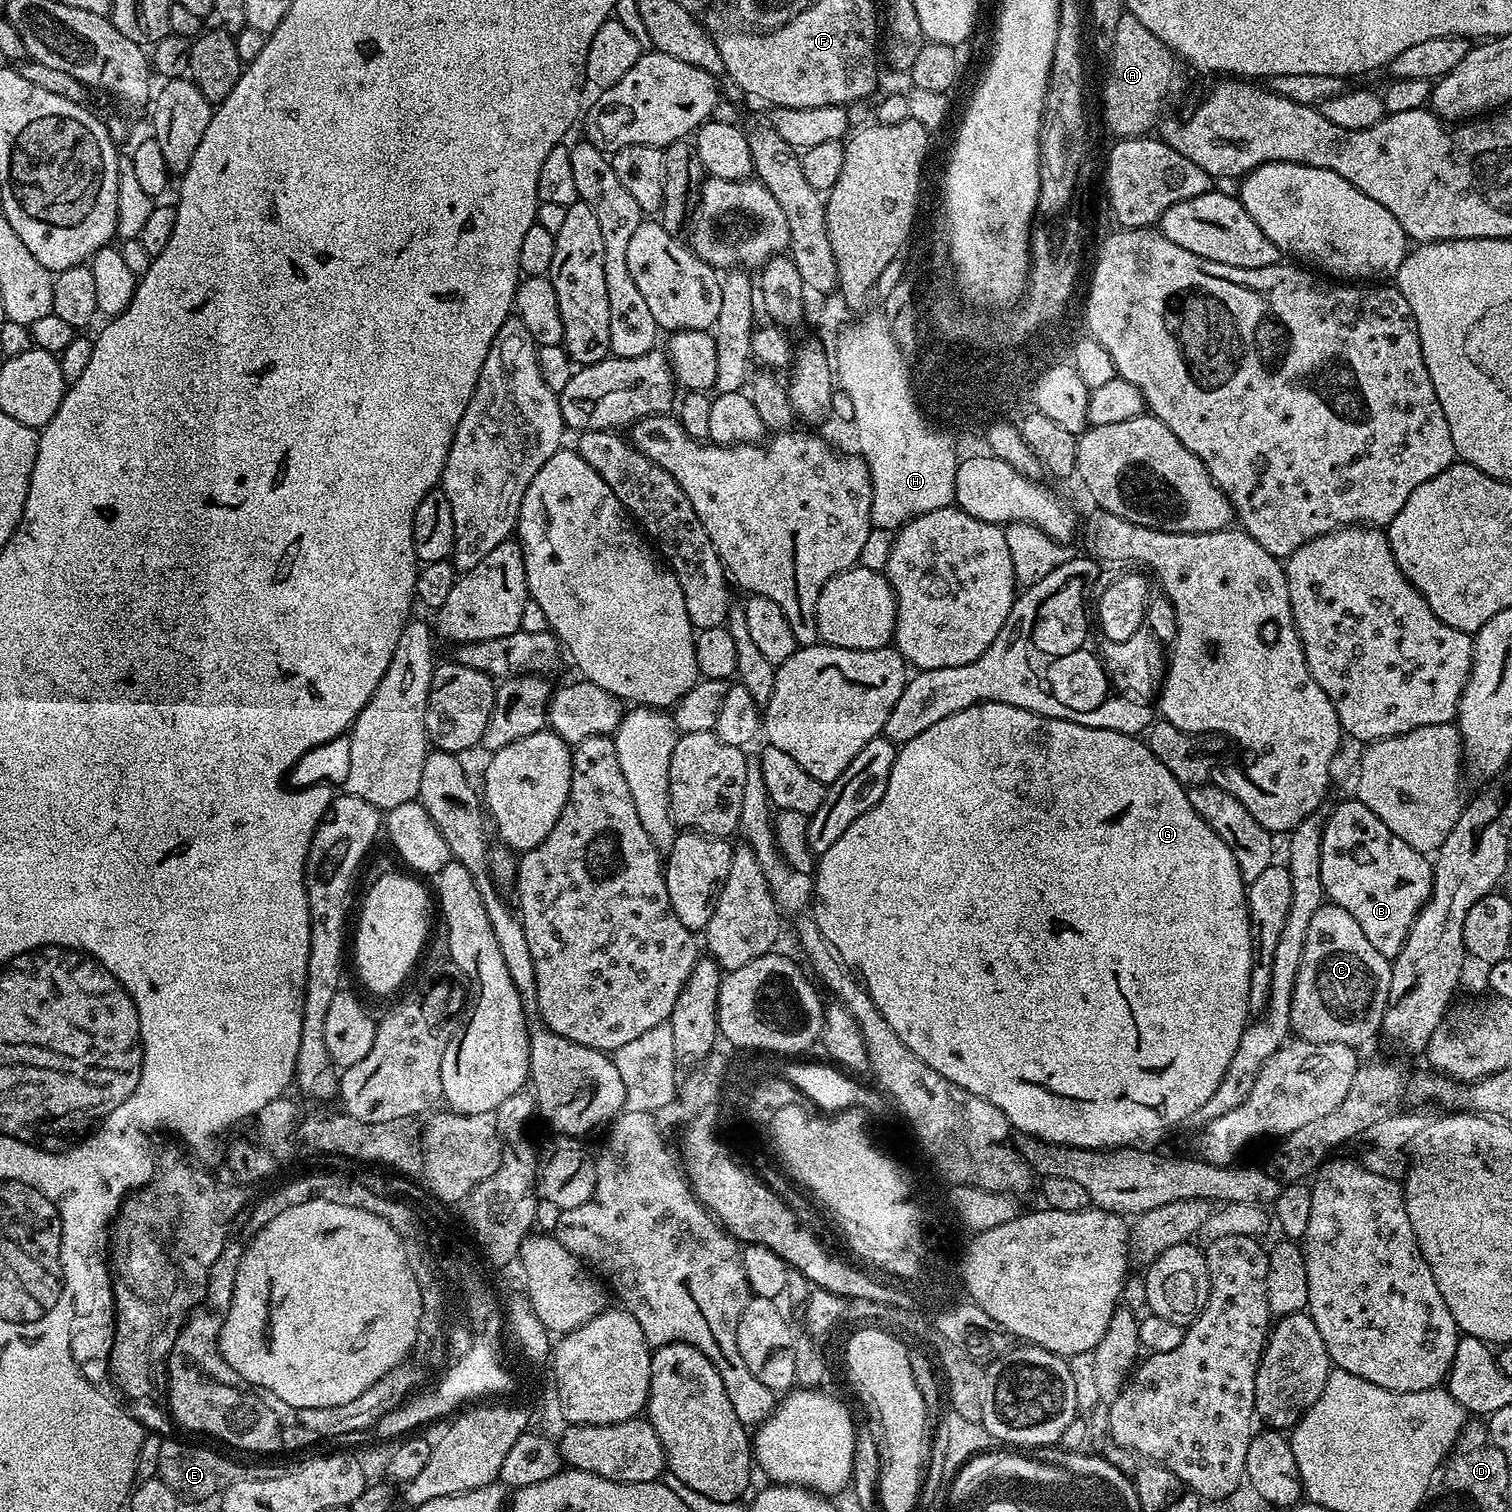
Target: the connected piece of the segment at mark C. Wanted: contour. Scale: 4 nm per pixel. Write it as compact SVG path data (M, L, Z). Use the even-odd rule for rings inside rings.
M1325 902L1310 918L1310 930L1306 934L1306 950L1302 950L1302 966L1298 970L1298 978L1294 982L1294 994L1290 1006L1292 1032L1306 1042L1329 1044L1342 1042L1353 1046L1361 1046L1372 1035L1380 1032L1380 1023L1384 1011L1388 1009L1390 994L1390 978L1392 965L1389 957L1378 954L1374 946L1362 934L1362 926L1354 922L1354 918L1342 906Z

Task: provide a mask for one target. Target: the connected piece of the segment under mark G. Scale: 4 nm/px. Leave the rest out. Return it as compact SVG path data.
M978 703L978 704L973 704L973 705L972 705L972 706L970 706L970 707L969 707L969 708L968 708L968 709L964 709L964 710L960 710L960 711L959 711L959 712L958 712L958 713L956 713L956 714L952 714L952 715L951 715L951 716L950 716L950 717L948 717L948 718L943 718L943 720L942 720L942 722L937 722L937 723L935 723L935 724L934 724L934 726L932 726L932 727L930 727L930 728L929 728L929 729L928 729L928 730L925 730L925 731L923 731L923 732L922 732L922 734L919 734L919 736L917 736L917 737L916 737L916 738L913 738L913 739L911 739L911 740L909 740L909 741L907 741L907 742L906 742L906 743L905 743L905 744L902 744L902 745L899 745L899 748L898 748L898 751L897 751L897 753L896 753L896 761L895 761L895 762L894 762L894 766L893 766L893 767L892 767L892 769L891 769L891 770L890 770L890 778L889 778L889 779L888 779L888 781L887 781L887 782L886 782L886 794L882 794L882 798L881 798L881 799L880 799L880 801L879 801L879 802L878 802L878 803L876 803L876 804L875 804L875 806L874 806L874 807L873 807L873 808L872 808L872 809L870 809L870 810L869 810L869 812L867 812L867 813L866 813L866 814L862 814L862 818L858 818L858 819L857 819L857 820L855 820L855 821L854 821L854 823L853 823L853 824L852 824L852 825L851 825L851 826L850 826L850 830L846 830L846 834L842 834L842 838L838 838L838 842L834 842L834 846L830 846L830 850L826 850L826 851L825 851L825 852L821 852L821 853L819 853L819 856L818 856L818 863L817 863L817 864L816 864L816 865L815 865L815 868L814 868L814 912L815 912L815 908L816 908L816 913L814 913L814 919L815 919L815 921L816 921L816 925L817 925L817 926L818 926L818 930L822 930L822 934L823 934L823 935L824 935L824 937L825 937L825 938L826 938L826 939L828 939L828 940L829 940L829 942L831 942L831 944L832 944L832 945L833 945L833 946L834 946L834 947L836 947L836 949L837 949L837 950L838 950L838 954L839 954L839 955L840 955L840 956L841 956L841 957L842 957L842 959L844 959L844 962L845 962L845 964L847 964L847 965L849 965L849 966L851 966L851 967L852 967L852 968L853 968L853 969L856 969L856 970L858 970L858 972L859 972L859 975L860 975L860 976L861 976L861 977L862 977L862 983L863 983L863 985L864 985L864 987L865 987L865 988L867 988L867 990L868 990L868 993L869 993L869 994L870 994L870 998L871 998L871 999L872 999L872 1001L873 1001L873 1002L874 1002L874 1006L878 1006L878 1010L879 1010L879 1011L880 1011L880 1013L881 1013L881 1014L882 1014L882 1018L886 1018L886 1022L890 1022L890 1030L894 1030L894 1034L898 1034L898 1038L902 1038L902 1042L906 1042L906 1046L910 1046L910 1050L911 1050L911 1051L912 1051L912 1052L913 1052L913 1053L914 1053L914 1054L915 1054L915 1055L916 1055L916 1056L917 1056L917 1057L918 1057L918 1058L922 1058L922 1062L926 1062L926 1066L930 1066L930 1070L938 1070L938 1074L942 1074L942 1078L946 1078L946 1079L947 1079L947 1080L949 1080L949 1081L950 1081L950 1082L954 1082L954 1086L962 1086L962 1090L966 1090L966 1091L967 1091L967 1092L969 1092L969 1093L970 1093L970 1094L978 1094L978 1098L986 1098L986 1099L987 1099L987 1100L988 1100L988 1101L989 1101L989 1102L991 1102L991 1104L993 1104L993 1105L994 1105L994 1106L998 1106L998 1110L1002 1110L1002 1114L1006 1114L1006 1118L1007 1118L1007 1119L1008 1119L1008 1122L1009 1122L1009 1124L1011 1124L1011 1125L1012 1125L1012 1127L1013 1127L1013 1129L1015 1129L1015 1131L1016 1131L1016 1132L1017 1132L1017 1133L1020 1133L1020 1132L1029 1132L1029 1133L1028 1133L1028 1134L1027 1134L1027 1135L1028 1135L1028 1136L1029 1136L1029 1137L1032 1137L1032 1138L1035 1138L1035 1139L1037 1139L1037 1140L1049 1140L1049 1141L1050 1141L1050 1142L1058 1142L1058 1143L1059 1143L1059 1144L1069 1144L1069 1145L1070 1145L1070 1146L1078 1146L1078 1147L1079 1147L1079 1148L1095 1148L1095 1149L1097 1149L1097 1150L1115 1150L1115 1149L1118 1149L1118 1148L1138 1148L1138 1147L1141 1147L1141 1146L1156 1146L1156 1145L1159 1145L1159 1144L1156 1144L1156 1143L1158 1143L1158 1142L1159 1142L1159 1140L1160 1140L1160 1139L1162 1139L1162 1138L1163 1138L1163 1136L1164 1136L1164 1135L1166 1135L1166 1134L1167 1134L1167 1132L1172 1132L1172 1131L1174 1131L1174 1130L1175 1130L1175 1128L1176 1128L1176 1127L1178 1127L1178 1126L1179 1126L1179 1124L1184 1124L1184 1123L1186 1123L1186 1122L1187 1122L1187 1120L1188 1120L1188 1119L1190 1119L1190 1118L1191 1118L1191 1116L1192 1116L1192 1115L1194 1115L1194 1114L1195 1114L1195 1112L1197 1112L1197 1113L1199 1113L1199 1112L1200 1112L1200 1111L1201 1111L1201 1110L1202 1110L1202 1109L1203 1109L1203 1108L1204 1108L1204 1107L1205 1107L1205 1106L1206 1106L1206 1102L1210 1102L1210 1094L1214 1094L1214 1090L1218 1090L1218 1082L1222 1082L1222 1060L1219 1060L1219 1058L1218 1058L1218 1057L1216 1057L1216 1056L1215 1056L1215 1054L1214 1054L1214 1053L1212 1053L1212 1052L1188 1052L1188 1053L1186 1053L1186 1054L1185 1054L1185 1056L1183 1056L1183 1054L1182 1054L1182 1053L1180 1053L1180 1052L1176 1052L1176 1053L1172 1053L1172 1052L1168 1052L1168 1053L1166 1053L1166 1054L1165 1054L1165 1056L1163 1056L1163 1054L1162 1054L1162 1053L1160 1053L1160 1048L1225 1048L1225 1050L1231 1050L1231 1049L1233 1049L1233 1048L1236 1048L1236 1047L1237 1047L1237 1046L1238 1046L1238 1042L1239 1042L1239 1041L1240 1041L1240 1039L1241 1039L1241 1038L1242 1038L1242 1034L1243 1034L1243 1033L1244 1033L1244 1030L1245 1030L1245 1028L1247 1028L1247 1027L1248 1027L1248 1025L1249 1025L1249 1023L1250 1023L1250 1009L1249 1009L1249 1006L1248 1006L1248 995L1249 995L1249 994L1250 994L1250 970L1251 970L1251 969L1252 969L1252 927L1251 927L1251 926L1250 926L1250 918L1249 918L1249 917L1248 917L1248 894L1247 894L1247 891L1246 891L1246 883L1245 883L1245 881L1244 881L1244 878L1243 878L1243 876L1242 876L1242 874L1241 874L1241 873L1240 873L1240 870L1239 870L1239 866L1238 866L1238 862L1236 862L1236 861L1235 861L1235 858L1234 858L1234 854L1233 854L1233 853L1232 853L1232 851L1231 851L1231 850L1230 850L1230 846L1226 846L1226 842L1222 842L1222 838L1218 838L1218 834L1214 834L1214 830L1213 830L1213 829L1212 829L1212 827L1211 827L1211 826L1210 826L1210 825L1209 825L1209 824L1208 824L1208 823L1206 823L1206 822L1205 822L1205 821L1204 821L1204 820L1203 820L1203 819L1202 819L1202 817L1201 817L1201 816L1200 816L1200 815L1199 815L1199 814L1198 814L1198 810L1194 810L1194 806L1190 806L1190 798L1189 798L1189 797L1188 797L1188 794L1189 794L1189 789L1188 789L1188 788L1187 788L1187 787L1184 787L1184 786L1183 786L1183 785L1182 785L1182 784L1180 784L1180 782L1179 782L1179 780L1177 780L1177 778L1176 778L1176 777L1175 777L1175 776L1174 776L1174 774L1172 774L1172 773L1171 773L1171 772L1170 772L1170 770L1168 770L1168 769L1167 769L1167 768L1166 768L1166 766L1164 766L1164 765L1163 765L1163 764L1162 764L1162 762L1160 762L1160 761L1159 761L1159 760L1158 760L1158 758L1156 758L1156 757L1155 757L1155 756L1154 756L1154 754L1153 754L1153 753L1152 753L1152 752L1151 752L1151 750L1150 750L1150 749L1149 749L1149 748L1148 748L1148 746L1147 746L1147 743L1145 743L1145 741L1144 741L1144 740L1143 740L1143 739L1140 739L1140 738L1137 738L1137 737L1136 737L1136 736L1135 736L1135 735L1128 735L1128 734L1126 734L1126 733L1118 733L1118 732L1115 732L1115 731L1114 731L1114 730L1110 730L1110 729L1092 729L1092 728L1091 728L1091 727L1090 727L1090 726L1086 726L1086 725L1080 725L1080 724L1077 724L1077 723L1076 723L1076 722L1075 722L1075 721L1074 721L1074 720L1073 720L1073 719L1072 719L1072 718L1069 718L1069 719L1060 719L1060 718L1058 718L1058 717L1054 717L1054 716L1052 716L1052 715L1051 715L1051 714L1043 714L1043 715L1040 715L1040 714L1038 714L1038 713L1032 713L1032 712L1031 712L1031 711L1030 711L1030 710L1024 710L1024 709L1019 709L1019 708L1018 708L1018 706L1010 706L1010 705L1004 705L1004 704L995 704L995 703Z

